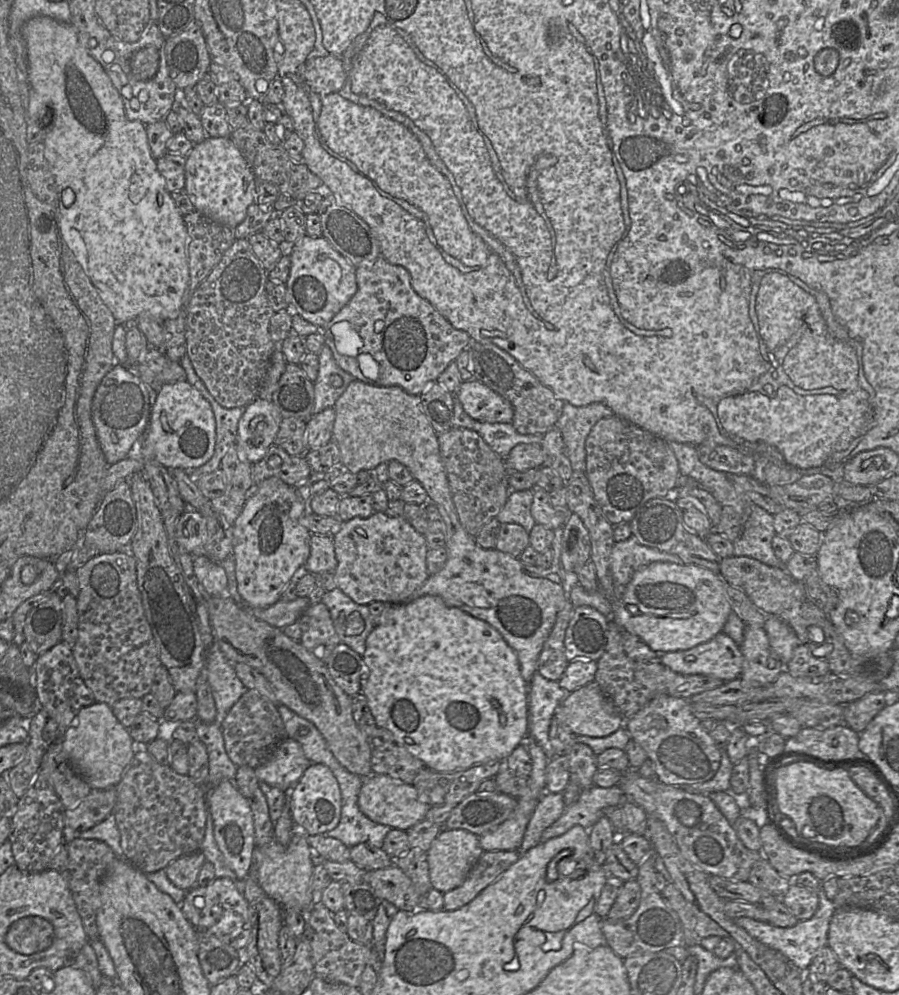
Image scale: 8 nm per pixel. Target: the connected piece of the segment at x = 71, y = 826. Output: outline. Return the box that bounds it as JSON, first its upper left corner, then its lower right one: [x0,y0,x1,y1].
[63,787,116,844]

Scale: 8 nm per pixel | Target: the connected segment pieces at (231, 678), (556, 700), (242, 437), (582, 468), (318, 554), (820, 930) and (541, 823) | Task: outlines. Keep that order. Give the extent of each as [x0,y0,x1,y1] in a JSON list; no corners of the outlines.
[[204,639,248,726],[528,670,569,762],[236,398,283,464],[554,402,614,473],[302,534,337,574],[735,887,836,972],[518,793,565,854]]

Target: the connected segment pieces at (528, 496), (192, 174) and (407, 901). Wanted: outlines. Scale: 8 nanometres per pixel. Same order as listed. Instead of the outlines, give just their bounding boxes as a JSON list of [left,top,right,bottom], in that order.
[[497,490,536,533],[184,137,257,229],[364,865,421,911]]

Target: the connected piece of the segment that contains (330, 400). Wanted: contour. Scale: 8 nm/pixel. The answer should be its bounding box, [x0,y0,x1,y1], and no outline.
[313,345,357,414]

